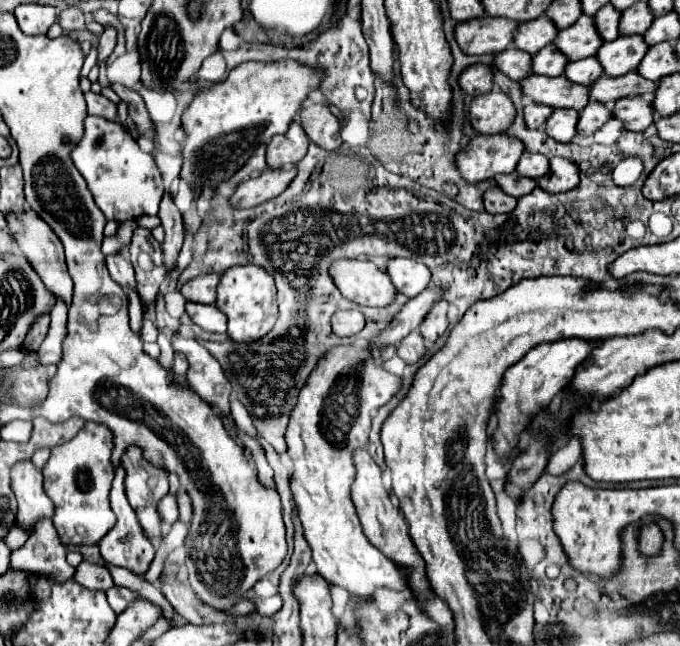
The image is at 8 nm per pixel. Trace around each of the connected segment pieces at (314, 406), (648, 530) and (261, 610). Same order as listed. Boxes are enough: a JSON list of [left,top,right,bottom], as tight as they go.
[[285,345,407,595],[639,523,663,557],[253,595,283,617]]

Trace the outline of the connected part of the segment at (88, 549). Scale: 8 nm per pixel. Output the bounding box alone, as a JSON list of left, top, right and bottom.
[69,545,103,563]

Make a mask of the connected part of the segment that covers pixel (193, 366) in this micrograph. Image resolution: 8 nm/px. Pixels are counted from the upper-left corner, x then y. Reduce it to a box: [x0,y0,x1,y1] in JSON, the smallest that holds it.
[173,333,231,415]

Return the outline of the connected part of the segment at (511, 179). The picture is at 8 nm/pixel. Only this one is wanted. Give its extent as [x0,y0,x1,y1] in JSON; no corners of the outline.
[495,173,537,199]

